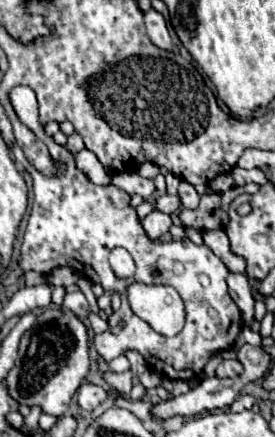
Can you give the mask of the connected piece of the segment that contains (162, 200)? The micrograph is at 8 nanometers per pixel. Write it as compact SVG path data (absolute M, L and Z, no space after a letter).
M170 194L158 196L158 198L156 198L156 208L158 208L160 212L174 214L174 212L180 210L180 196L170 196Z

